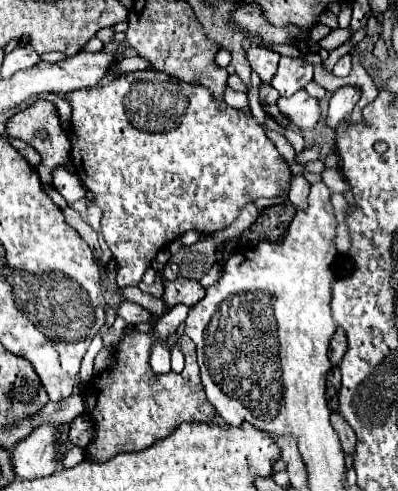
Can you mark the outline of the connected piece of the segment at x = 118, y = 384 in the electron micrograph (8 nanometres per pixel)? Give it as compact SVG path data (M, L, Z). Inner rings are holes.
M133 330L125 334L117 344L113 366L99 372L85 386L85 410L93 418L97 430L95 440L87 448L87 460L107 462L123 452L139 452L143 448L149 448L157 440L169 436L181 422L213 422L215 408L207 400L201 386L199 366L195 358L195 342L187 334L169 334L165 338L165 346L169 350L173 346L181 348L185 356L185 370L181 374L155 374L149 366L149 356L155 340L159 340L155 332L143 334Z

